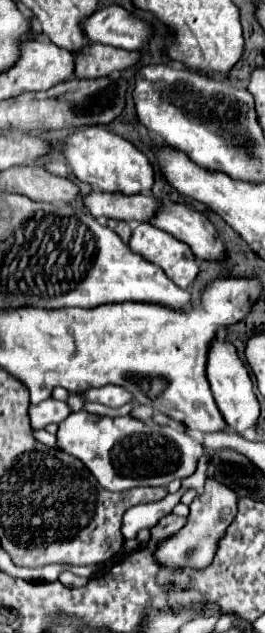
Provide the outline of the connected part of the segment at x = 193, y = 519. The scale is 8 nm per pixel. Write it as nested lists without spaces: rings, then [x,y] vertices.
[[[206,480],[204,492],[190,504],[188,522],[176,534],[172,534],[156,544],[154,560],[160,566],[172,568],[172,570],[174,568],[202,570],[202,568],[210,566],[210,562],[214,560],[216,550],[218,550],[218,542],[224,538],[226,528],[234,522],[236,500],[238,500],[236,492],[232,492],[228,486],[222,486],[220,482],[214,482],[214,480]]]

